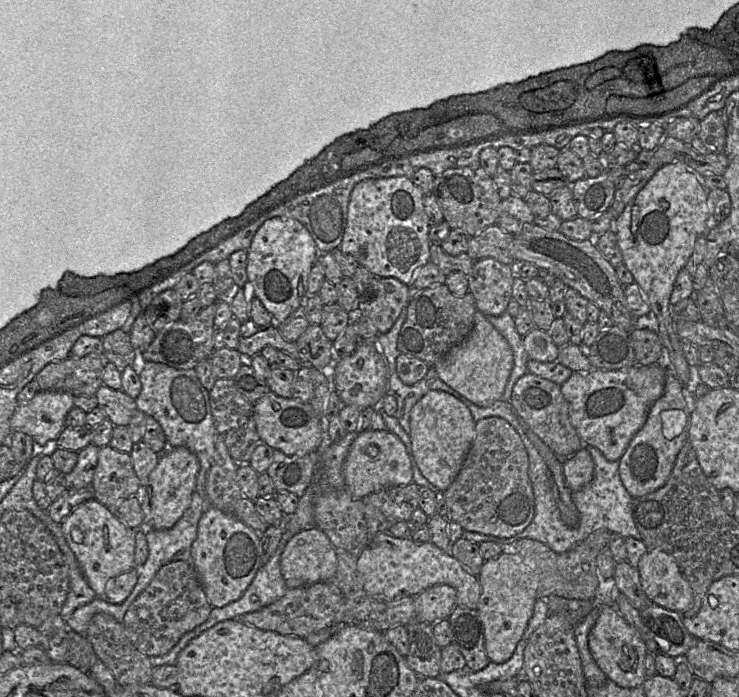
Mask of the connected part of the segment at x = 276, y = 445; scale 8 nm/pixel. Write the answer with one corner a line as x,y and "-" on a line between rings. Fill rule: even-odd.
269,390
255,404
257,432
264,444
286,455
304,456
315,452
321,442
320,418
310,403
284,398

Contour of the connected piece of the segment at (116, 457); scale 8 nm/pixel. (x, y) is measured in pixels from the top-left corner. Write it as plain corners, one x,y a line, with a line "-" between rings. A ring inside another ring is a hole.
111,446
101,447
92,486
94,499
115,514
118,506
141,487
131,455

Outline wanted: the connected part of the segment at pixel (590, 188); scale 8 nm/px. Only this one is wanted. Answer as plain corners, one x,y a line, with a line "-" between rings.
608,170
597,177
585,177
570,185
577,216
586,220
610,208
617,188
610,179

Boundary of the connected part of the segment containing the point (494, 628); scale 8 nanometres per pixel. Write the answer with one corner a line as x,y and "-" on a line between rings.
502,552
485,560
478,580
481,595
477,610
484,627
486,653
490,661
505,663
512,657
534,613
538,600
536,578
520,555

